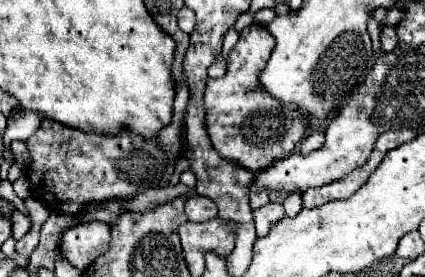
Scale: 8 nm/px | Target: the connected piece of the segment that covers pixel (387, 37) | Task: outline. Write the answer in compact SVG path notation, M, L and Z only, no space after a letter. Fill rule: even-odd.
M385 26L385 28L381 30L379 40L381 40L381 50L383 50L383 52L391 52L391 50L397 46L395 28L393 28L393 26Z

